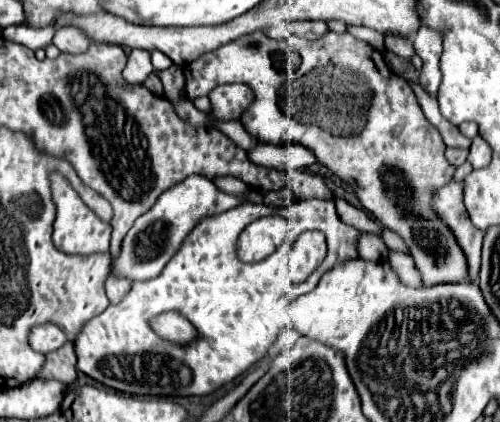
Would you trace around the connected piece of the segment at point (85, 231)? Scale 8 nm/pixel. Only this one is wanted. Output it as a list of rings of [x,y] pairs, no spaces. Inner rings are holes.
[[[61,174],[51,176],[51,190],[53,190],[53,200],[56,206],[53,244],[65,254],[89,256],[89,254],[107,252],[110,247],[111,225],[105,224],[91,210],[85,208],[83,200],[77,196],[77,192],[71,188],[71,184]]]

